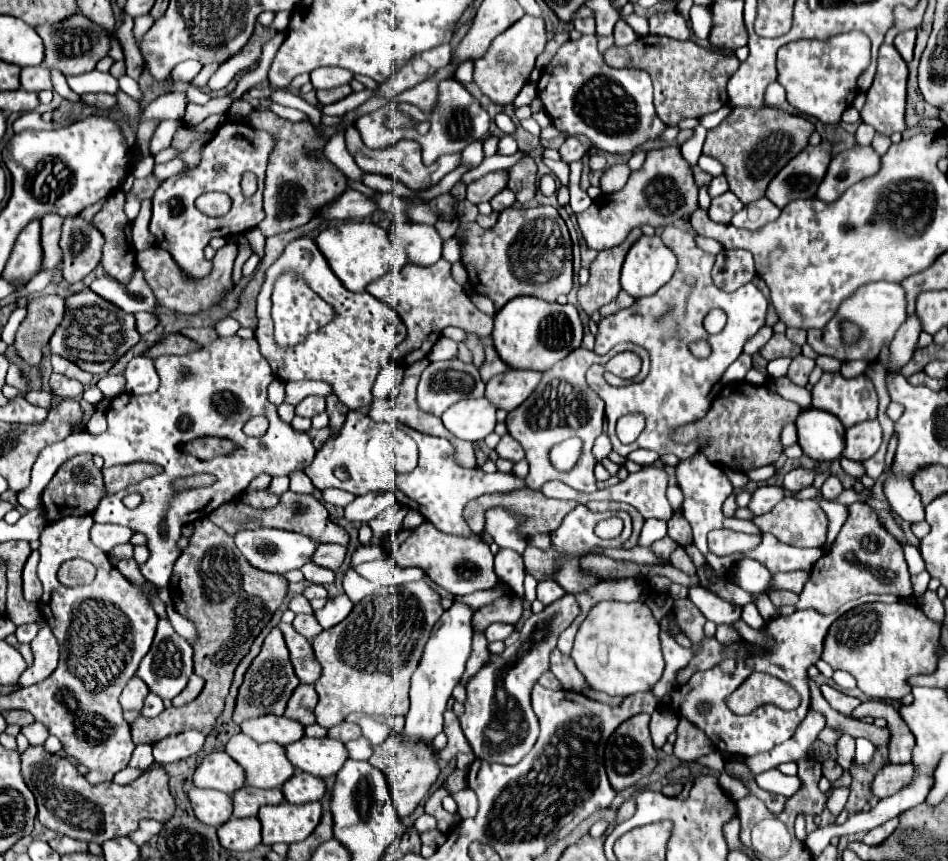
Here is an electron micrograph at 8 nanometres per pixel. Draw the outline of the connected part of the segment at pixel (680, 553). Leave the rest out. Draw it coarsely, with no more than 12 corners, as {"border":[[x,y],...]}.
{"border":[[679,545],[673,551],[671,563],[685,571],[695,575],[695,565]]}

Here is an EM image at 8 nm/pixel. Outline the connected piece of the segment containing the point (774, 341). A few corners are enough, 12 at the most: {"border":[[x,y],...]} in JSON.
{"border":[[775,333],[759,351],[763,359],[797,357],[801,347]]}

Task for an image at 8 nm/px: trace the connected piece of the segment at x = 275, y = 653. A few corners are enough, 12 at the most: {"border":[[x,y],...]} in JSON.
{"border":[[279,629],[245,671],[233,721],[283,715],[299,679]]}

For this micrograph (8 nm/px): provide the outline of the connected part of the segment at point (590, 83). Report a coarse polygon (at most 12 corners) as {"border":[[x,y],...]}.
{"border":[[597,37],[561,45],[537,83],[547,115],[597,149],[657,139],[647,71]]}

